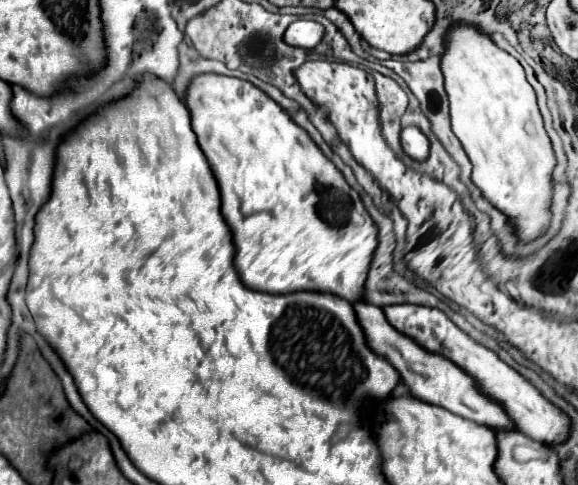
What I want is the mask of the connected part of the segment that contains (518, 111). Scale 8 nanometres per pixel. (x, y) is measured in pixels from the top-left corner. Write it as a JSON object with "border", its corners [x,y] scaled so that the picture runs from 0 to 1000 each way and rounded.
{"border":[[[787,52],[784,64],[777,68],[773,76],[773,101],[770,101],[770,113],[763,122],[763,142],[766,142],[766,155],[770,155],[770,188],[777,196],[777,221],[780,221],[780,262],[784,262],[784,274],[791,278],[791,287],[798,291],[815,340],[818,340],[818,353],[815,353],[815,373],[832,390],[836,406],[856,423],[860,431],[867,431],[867,439],[874,447],[881,447],[881,460],[888,464],[888,476],[894,480],[894,493],[901,501],[919,501],[926,493],[933,493],[939,480],[946,480],[950,464],[953,464],[953,419],[957,419],[957,348],[964,340],[964,324],[960,324],[960,311],[957,311],[957,299],[953,299],[953,287],[939,262],[939,241],[936,241],[936,229],[929,221],[929,196],[922,188],[922,179],[915,175],[912,159],[908,159],[908,146],[901,138],[901,130],[884,118],[881,109],[874,109],[870,101],[863,101],[843,72],[836,68],[825,68],[825,60],[811,56],[811,52]]]}

